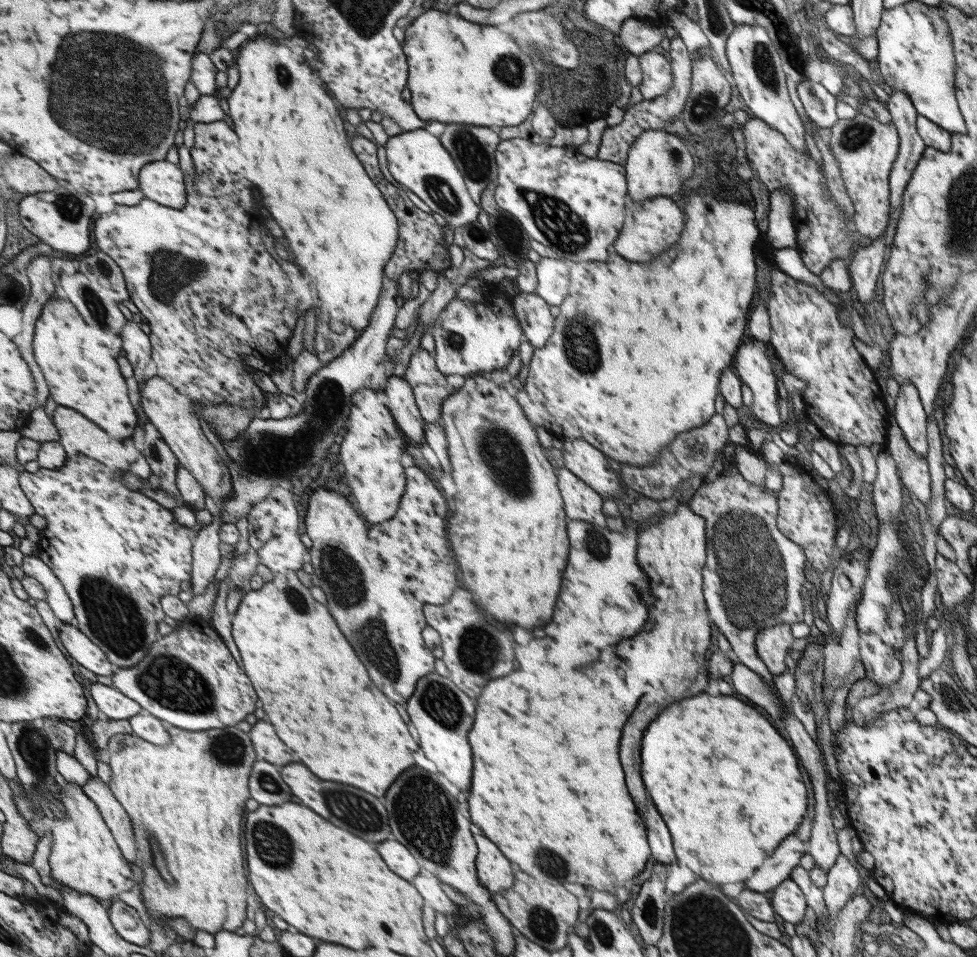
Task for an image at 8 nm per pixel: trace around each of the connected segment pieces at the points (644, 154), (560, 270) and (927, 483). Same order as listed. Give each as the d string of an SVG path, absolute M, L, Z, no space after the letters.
M646 130L628 151L626 161L627 177L629 178L629 191L634 203L642 203L647 198L666 196L674 198L680 194L684 182L692 178L694 160L688 148L682 144L680 137L660 130Z
M541 257L535 265L537 272L536 294L550 306L560 306L569 289L569 264L567 260Z
M890 415L890 428L884 449L888 449L897 464L898 474L906 494L913 492L923 504L931 503L931 474L924 456L918 456L896 424L894 415Z

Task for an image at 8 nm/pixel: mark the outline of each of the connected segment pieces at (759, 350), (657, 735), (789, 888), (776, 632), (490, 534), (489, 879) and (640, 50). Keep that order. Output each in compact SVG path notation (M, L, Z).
M747 339L746 345L738 350L737 367L738 376L753 392L754 402L750 409L754 416L767 425L780 424L776 376L761 340Z
M698 694L696 698L690 700L680 700L672 706L668 706L646 730L644 740L646 746L642 746L642 778L646 778L646 790L654 794L654 806L658 806L660 814L666 814L666 824L670 826L670 834L674 834L674 850L676 850L677 860L681 864L686 864L694 874L706 882L714 884L734 884L734 882L744 882L748 880L764 862L764 858L772 856L774 850L778 848L778 842L782 842L786 836L790 836L796 826L802 822L806 810L808 810L808 790L806 784L802 782L802 772L796 760L794 750L790 744L778 734L778 730L754 708L748 704L732 698L732 696L710 696L710 694Z
M792 879L783 880L768 896L775 913L786 922L798 925L804 920L805 908L808 908L807 900L802 889Z
M788 623L772 624L759 632L757 637L757 649L760 657L769 666L774 675L786 673L788 670L784 660L790 654L792 642L794 642L791 626Z
M480 374L465 377L464 386L444 400L440 423L447 436L451 474L458 488L452 500L454 522L450 522L449 537L454 538L454 550L458 550L458 562L462 562L462 582L466 582L470 594L482 602L482 610L498 618L498 622L510 624L512 620L512 624L532 630L552 622L562 572L568 564L570 542L566 536L567 514L556 472L546 460L528 419L516 397Z
M478 836L479 853L477 854L477 874L481 884L492 895L502 890L508 890L514 882L515 876L510 862L502 856L502 852L492 844L486 836Z
M629 19L615 38L627 54L640 56L651 50L660 50L660 42L666 38L666 29L665 25L652 26L639 19Z

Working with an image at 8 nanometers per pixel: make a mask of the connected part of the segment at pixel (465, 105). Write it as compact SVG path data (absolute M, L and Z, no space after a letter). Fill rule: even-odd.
M436 9L425 11L405 27L405 54L410 54L411 107L426 122L444 124L470 124L502 130L505 126L518 126L532 112L534 98L540 92L538 74L532 60L516 46L512 36L506 36L489 24L470 22L455 11L445 13Z

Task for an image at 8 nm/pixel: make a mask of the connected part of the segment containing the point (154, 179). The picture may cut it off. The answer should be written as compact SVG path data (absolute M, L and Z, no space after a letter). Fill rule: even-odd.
M167 159L149 163L141 172L141 189L155 202L183 210L189 205L189 187L179 164Z

